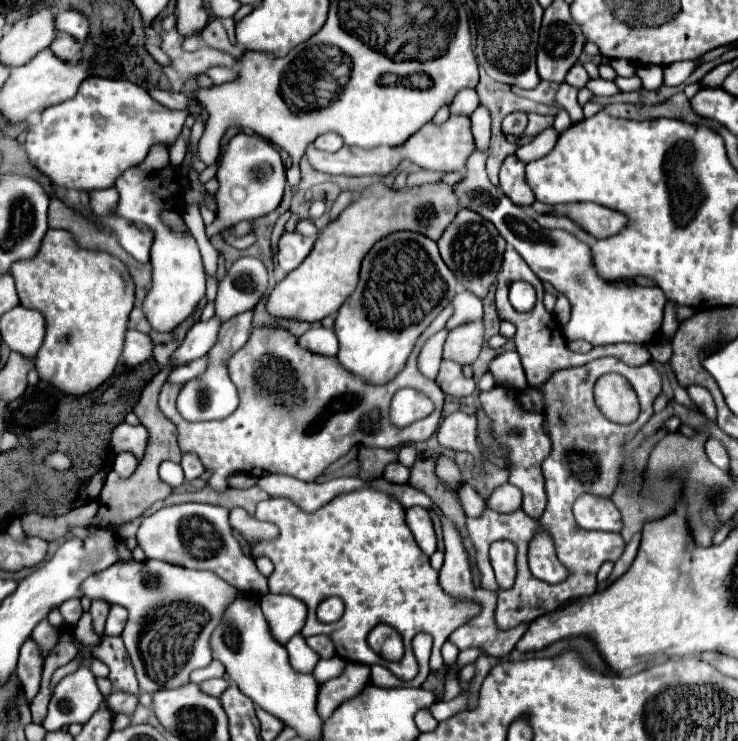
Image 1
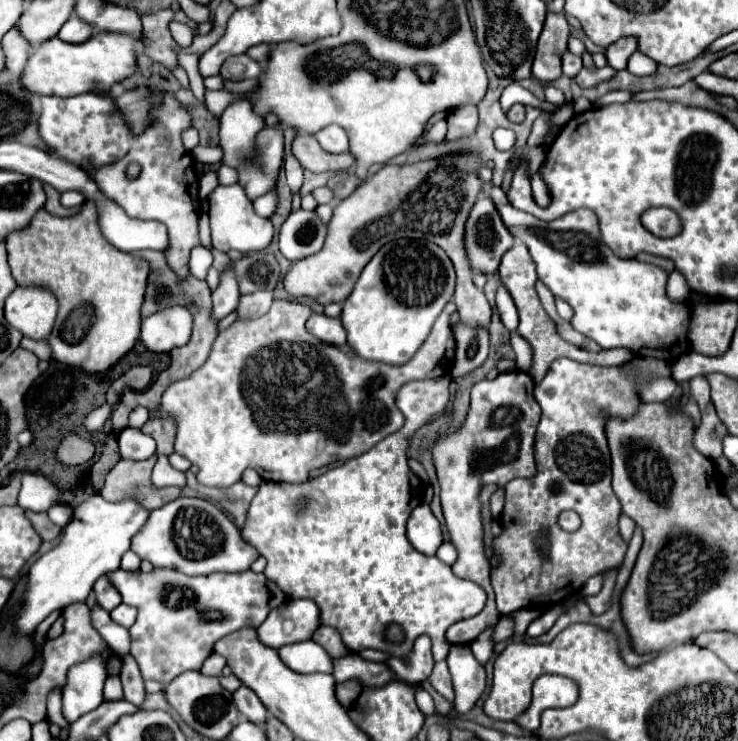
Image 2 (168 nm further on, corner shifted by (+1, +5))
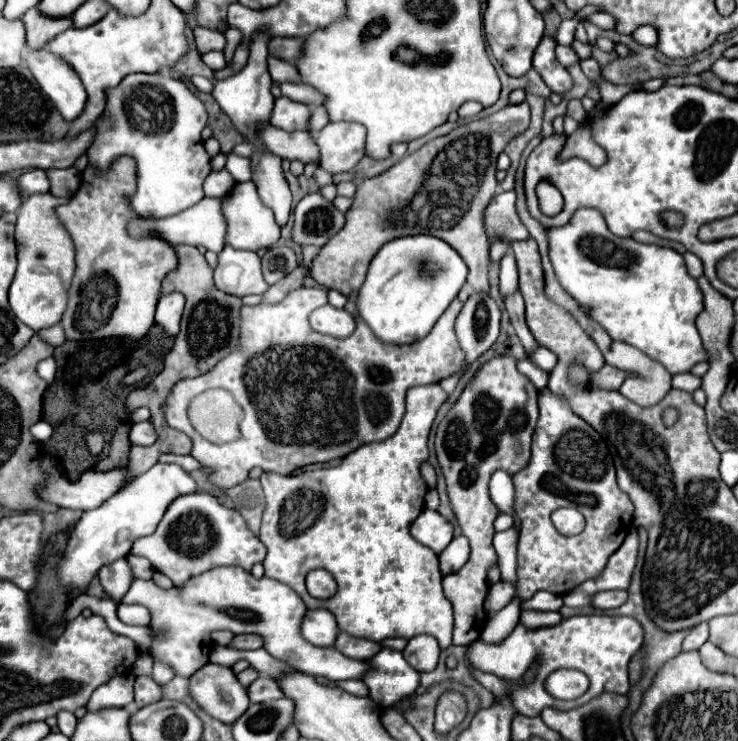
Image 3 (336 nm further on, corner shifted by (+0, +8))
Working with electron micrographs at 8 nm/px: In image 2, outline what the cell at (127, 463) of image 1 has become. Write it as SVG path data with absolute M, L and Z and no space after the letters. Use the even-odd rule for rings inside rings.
M130 427L118 435L118 445L120 445L120 455L124 459L136 459L136 461L148 459L156 451L156 441L150 435Z

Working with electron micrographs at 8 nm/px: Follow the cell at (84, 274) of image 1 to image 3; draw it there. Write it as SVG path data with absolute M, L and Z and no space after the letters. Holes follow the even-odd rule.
M121 156L113 162L109 172L99 174L93 168L85 168L79 190L73 194L69 204L57 206L57 218L69 232L75 246L75 274L69 288L69 302L63 314L61 326L67 340L99 340L99 338L133 338L139 340L155 324L156 305L160 297L163 278L171 272L175 264L173 246L161 238L149 236L145 240L135 240L127 234L125 226L129 218L135 218L133 210L125 204L125 194L135 192L137 182L137 162L129 156Z

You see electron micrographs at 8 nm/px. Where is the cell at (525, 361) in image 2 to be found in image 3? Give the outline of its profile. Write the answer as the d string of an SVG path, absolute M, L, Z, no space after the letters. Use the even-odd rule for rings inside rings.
M537 346L533 352L527 354L527 358L529 358L537 368L541 368L541 370L545 370L545 372L549 372L549 368L555 366L555 354L553 354L551 350L543 348L543 346Z

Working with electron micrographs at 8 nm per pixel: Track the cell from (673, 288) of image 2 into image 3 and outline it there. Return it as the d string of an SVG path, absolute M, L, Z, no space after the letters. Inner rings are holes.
M685 252L685 254L683 254L683 258L685 258L685 266L687 266L687 272L689 272L691 276L699 278L699 276L703 274L703 266L701 266L701 260L699 260L695 254L691 254L691 252Z

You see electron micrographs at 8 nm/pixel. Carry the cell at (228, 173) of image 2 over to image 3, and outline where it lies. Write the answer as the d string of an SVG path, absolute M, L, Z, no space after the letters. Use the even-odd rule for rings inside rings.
M235 154L227 156L225 170L235 178L235 182L245 182L251 178L251 168L249 168L249 158L241 158Z

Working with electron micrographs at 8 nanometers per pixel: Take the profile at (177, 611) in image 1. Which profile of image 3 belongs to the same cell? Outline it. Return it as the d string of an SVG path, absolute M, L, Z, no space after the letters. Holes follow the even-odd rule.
M237 566L213 568L205 574L193 576L181 586L169 590L159 588L153 580L131 582L129 592L123 596L125 604L141 604L151 612L151 646L153 660L169 664L177 676L191 676L195 670L209 662L211 632L229 630L233 634L259 634L265 638L265 650L289 664L297 672L323 676L329 680L361 678L367 664L337 652L335 648L319 648L301 638L300 625L307 607L303 600L285 584L267 576L255 578L251 572Z

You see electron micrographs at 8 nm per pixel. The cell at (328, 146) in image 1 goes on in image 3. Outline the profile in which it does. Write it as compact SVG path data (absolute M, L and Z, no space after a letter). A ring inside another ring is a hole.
M329 122L317 134L321 152L321 168L331 174L351 170L361 158L365 148L365 126L351 122Z

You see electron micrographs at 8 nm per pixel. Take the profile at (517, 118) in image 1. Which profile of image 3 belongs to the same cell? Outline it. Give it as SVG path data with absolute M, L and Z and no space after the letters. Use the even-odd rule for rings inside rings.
M509 104L493 116L473 120L447 136L427 142L383 174L363 180L357 186L351 208L345 212L345 228L321 248L309 268L309 276L317 284L349 298L363 284L371 258L385 242L401 236L429 234L449 242L449 246L463 256L469 268L465 286L471 292L489 292L489 240L483 228L483 210L497 192L497 156L503 152L503 146L527 126L529 104Z

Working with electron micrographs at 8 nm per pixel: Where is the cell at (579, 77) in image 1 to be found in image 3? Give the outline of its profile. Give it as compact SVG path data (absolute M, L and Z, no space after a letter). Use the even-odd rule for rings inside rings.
M557 46L555 52L557 52L557 60L559 60L565 68L569 68L569 66L573 66L573 64L579 62L579 56L573 52L571 46Z

